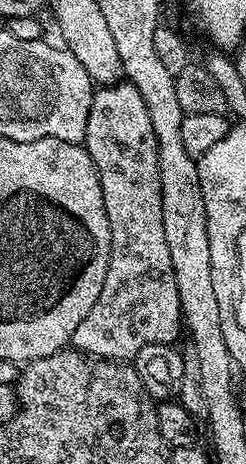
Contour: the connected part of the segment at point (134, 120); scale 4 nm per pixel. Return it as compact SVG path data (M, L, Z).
M127 82L106 84L93 91L86 134L86 147L102 182L102 198L106 202L106 218L110 222L110 262L106 282L102 282L102 294L98 294L94 310L90 310L90 314L82 318L78 330L74 330L71 347L100 360L132 362L142 346L175 345L176 339L182 336L178 286L174 282L170 246L166 246L166 229L162 226L162 182L156 153L158 142L154 138L154 128L150 126L142 94L138 94L136 87Z

